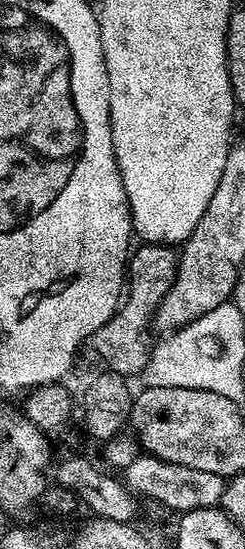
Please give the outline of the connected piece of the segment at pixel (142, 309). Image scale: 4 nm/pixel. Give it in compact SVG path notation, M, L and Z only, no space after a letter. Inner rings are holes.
M142 243L131 252L128 262L128 303L119 306L114 317L96 334L98 353L112 369L122 369L126 375L139 376L149 361L152 343L150 331L157 308L168 295L178 274L179 250L172 245Z

